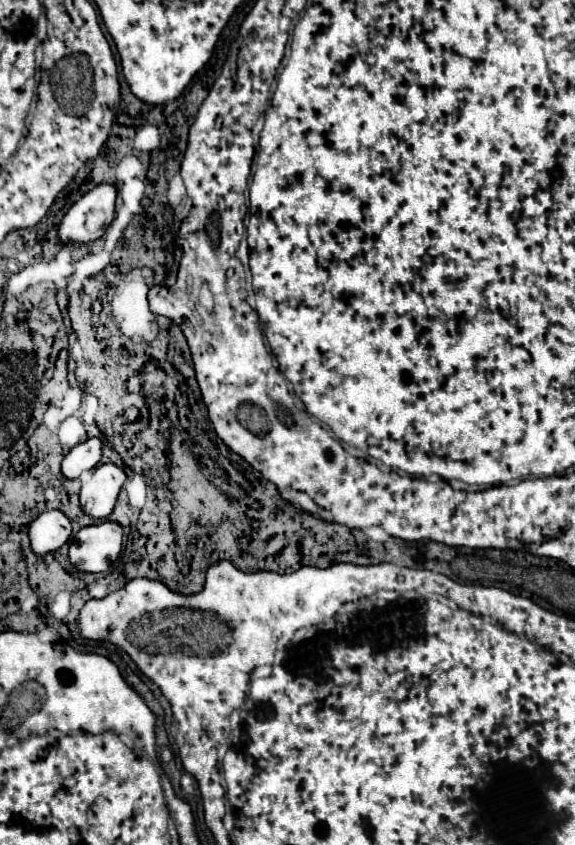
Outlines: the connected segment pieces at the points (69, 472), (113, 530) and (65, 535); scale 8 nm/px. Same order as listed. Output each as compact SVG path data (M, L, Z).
M91 438L79 446L75 446L61 464L61 474L67 480L79 478L83 472L93 470L101 460L101 442L99 438Z
M101 522L81 528L71 546L69 560L81 572L105 572L117 560L123 544L123 528L117 522Z
M47 510L39 514L29 526L31 550L37 556L59 550L71 536L71 520L59 510Z

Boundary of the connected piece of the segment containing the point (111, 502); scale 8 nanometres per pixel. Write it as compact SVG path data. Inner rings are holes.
M101 464L93 470L91 478L83 482L79 492L79 504L91 518L105 520L115 506L117 494L125 482L125 472L115 464Z

